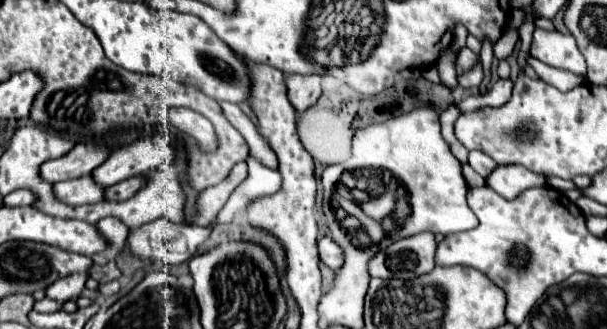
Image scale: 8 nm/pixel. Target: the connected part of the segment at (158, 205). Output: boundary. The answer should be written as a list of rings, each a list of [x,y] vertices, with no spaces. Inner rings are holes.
[[[159,167],[159,169],[153,169],[151,173],[147,171],[149,175],[149,187],[145,187],[145,191],[137,191],[137,195],[133,199],[127,199],[127,201],[121,201],[121,203],[95,203],[91,205],[89,209],[89,221],[91,223],[97,223],[101,217],[107,217],[107,215],[113,215],[113,217],[119,217],[129,229],[133,227],[141,227],[149,221],[155,221],[159,217],[165,217],[173,223],[181,223],[183,221],[183,205],[185,205],[185,193],[183,193],[183,187],[181,187],[181,181],[177,179],[177,175],[173,171],[167,171],[165,167]]]

